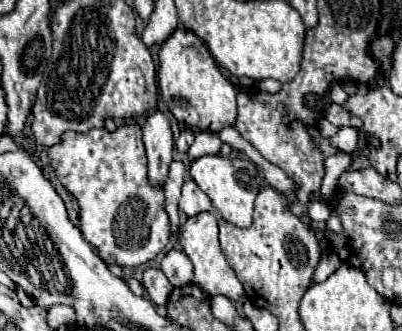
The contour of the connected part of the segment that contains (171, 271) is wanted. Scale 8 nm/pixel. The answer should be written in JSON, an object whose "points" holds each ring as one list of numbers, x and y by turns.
{"points":[[170,250,162,258,162,272,170,280,172,286,186,286,192,284,194,272,192,272,192,262,182,250]]}

